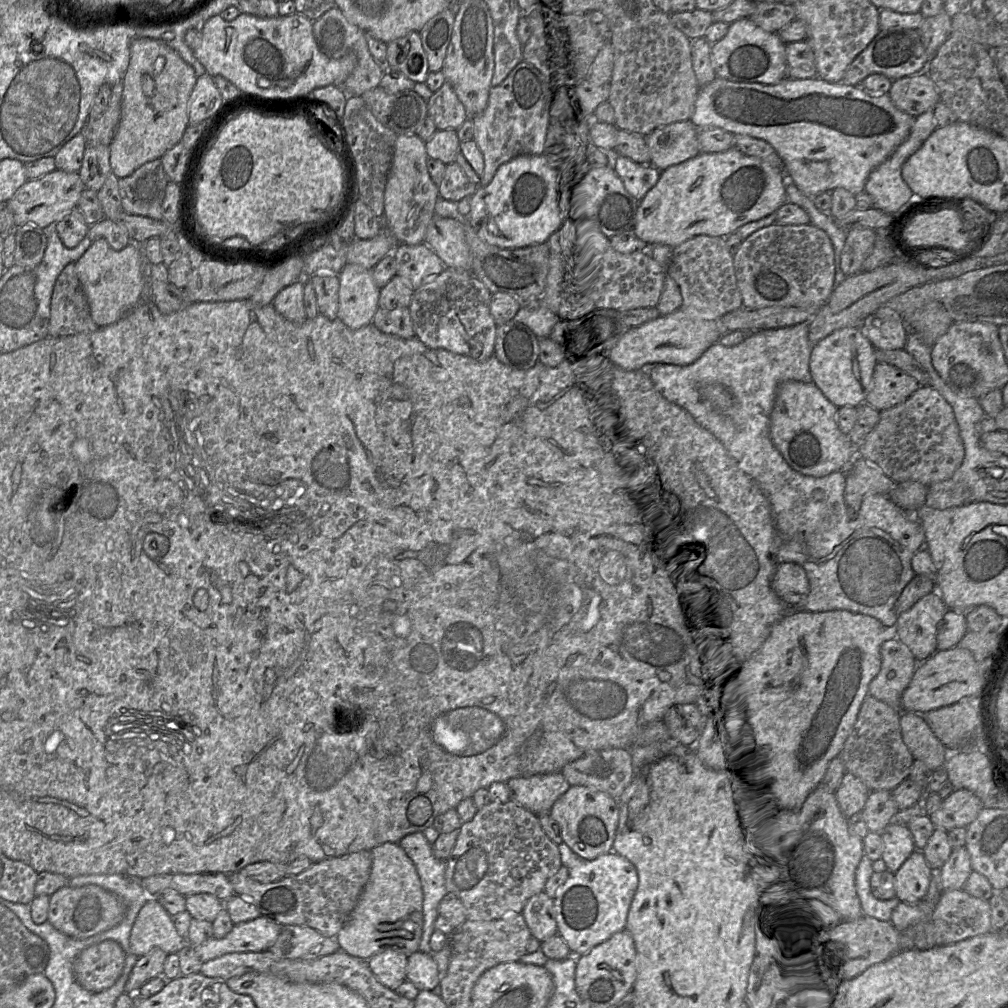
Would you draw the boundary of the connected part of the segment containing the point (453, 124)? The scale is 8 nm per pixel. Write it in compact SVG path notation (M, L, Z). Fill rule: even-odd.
M447 81L429 98L427 111L437 130L457 130L468 119L464 105Z

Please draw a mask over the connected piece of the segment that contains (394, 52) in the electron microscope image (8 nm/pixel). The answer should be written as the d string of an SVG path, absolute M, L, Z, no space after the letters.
M419 32L387 43L384 66L396 68L414 82L426 82L429 73L428 59Z

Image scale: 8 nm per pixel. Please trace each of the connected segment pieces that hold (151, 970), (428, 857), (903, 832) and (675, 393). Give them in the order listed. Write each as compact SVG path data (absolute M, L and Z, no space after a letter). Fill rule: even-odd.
M159 948L138 957L124 986L127 994L136 993L148 980L162 975L167 953Z
M423 832L408 834L398 844L414 863L423 890L423 927L419 951L433 953L430 937L435 931L438 905L448 893L445 881L446 860L438 859L434 855L432 844Z
M889 823L880 833L883 842L881 859L887 870L895 873L915 851L912 834L906 825Z
M799 323L794 326L787 326L775 329L759 330L749 333L745 340L735 346L725 346L719 342L709 347L702 356L694 363L687 366L679 366L673 364L658 364L649 369L649 376L657 389L657 391L666 398L691 414L694 420L703 428L711 432L725 447L728 454L736 461L738 467L751 477L766 494L772 510L773 520L777 533L782 539L782 543L777 551L776 558L779 563L792 562L801 566L806 573L809 581L809 593L803 603L799 605L799 609L825 612L831 610L847 610L853 613L865 614L879 620L884 627L893 627L897 620L898 614L895 610L895 605L902 591L907 584L916 575L913 571L911 560L912 557L921 549L925 548L925 532L921 523L916 519L913 513L908 513L896 506L887 496L872 494L865 497L858 511L854 511L847 506L844 498L844 493L847 483L847 474L844 472L835 472L825 477L810 477L792 469L785 461L781 453L774 446L770 437L770 416L775 404L776 393L778 386L786 381L798 381L803 383L811 383L812 376L810 373L810 357L813 349L813 344L808 337L809 323ZM702 383L719 383L727 387L734 396L734 404L726 411L716 411L712 406L700 397L698 387Z

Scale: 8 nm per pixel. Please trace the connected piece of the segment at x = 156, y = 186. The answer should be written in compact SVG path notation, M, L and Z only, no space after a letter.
M161 159L143 164L130 176L118 180L122 210L162 220L162 202L169 182Z

